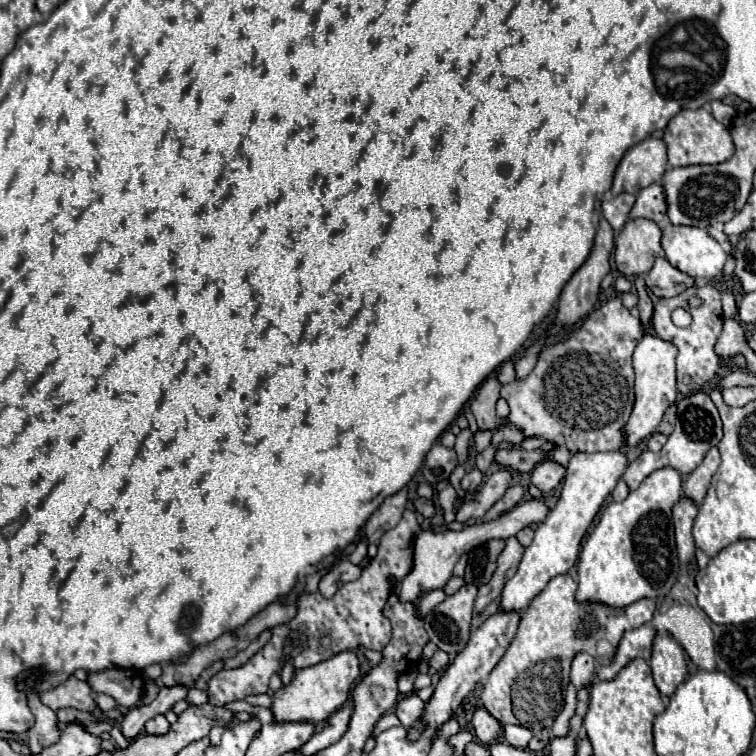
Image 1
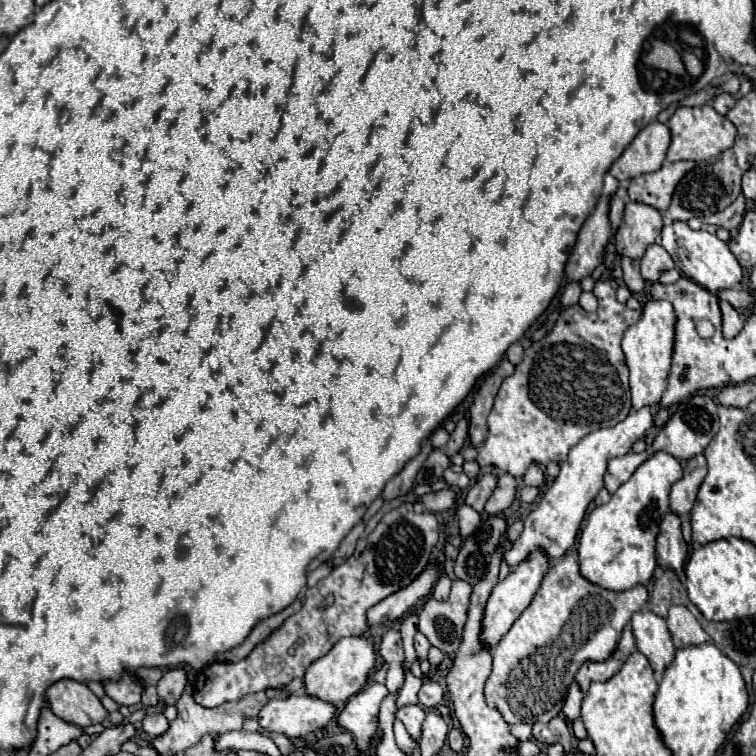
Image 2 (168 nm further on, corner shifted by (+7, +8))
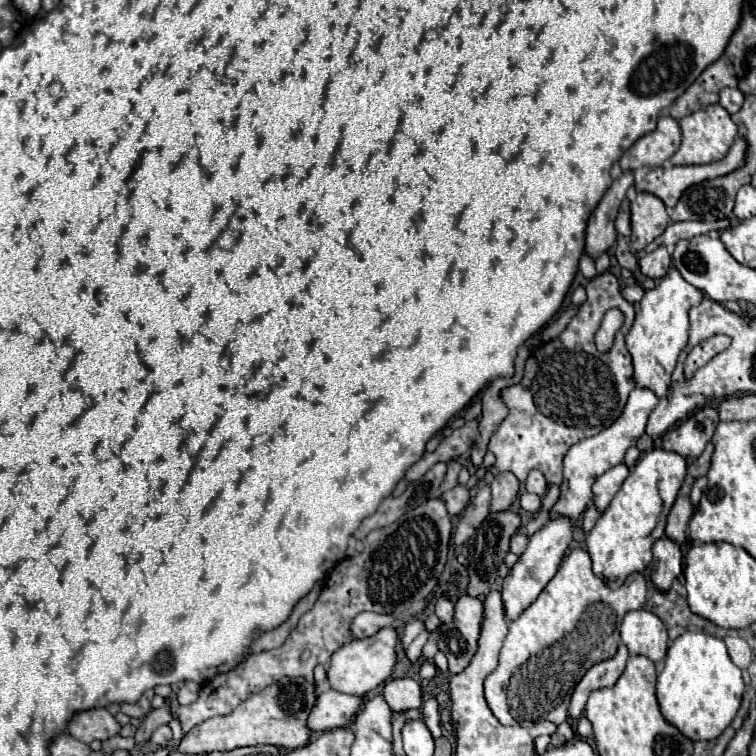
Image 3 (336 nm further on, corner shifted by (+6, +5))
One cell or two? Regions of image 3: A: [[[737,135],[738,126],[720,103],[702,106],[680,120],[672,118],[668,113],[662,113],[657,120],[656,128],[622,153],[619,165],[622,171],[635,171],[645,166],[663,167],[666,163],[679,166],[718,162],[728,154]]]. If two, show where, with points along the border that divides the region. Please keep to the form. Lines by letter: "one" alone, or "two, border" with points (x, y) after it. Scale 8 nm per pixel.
A: two, border (679, 120), (681, 140), (677, 150), (668, 159), (668, 162)

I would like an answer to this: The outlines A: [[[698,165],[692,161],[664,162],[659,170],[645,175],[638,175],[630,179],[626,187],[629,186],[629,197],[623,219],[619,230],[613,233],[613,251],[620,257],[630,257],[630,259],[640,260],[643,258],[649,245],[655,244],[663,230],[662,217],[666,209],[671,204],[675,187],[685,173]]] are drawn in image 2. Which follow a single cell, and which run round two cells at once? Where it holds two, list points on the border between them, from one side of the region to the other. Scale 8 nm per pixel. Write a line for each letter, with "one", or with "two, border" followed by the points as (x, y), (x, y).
A: two, border (627, 201), (643, 202), (653, 206), (663, 215)

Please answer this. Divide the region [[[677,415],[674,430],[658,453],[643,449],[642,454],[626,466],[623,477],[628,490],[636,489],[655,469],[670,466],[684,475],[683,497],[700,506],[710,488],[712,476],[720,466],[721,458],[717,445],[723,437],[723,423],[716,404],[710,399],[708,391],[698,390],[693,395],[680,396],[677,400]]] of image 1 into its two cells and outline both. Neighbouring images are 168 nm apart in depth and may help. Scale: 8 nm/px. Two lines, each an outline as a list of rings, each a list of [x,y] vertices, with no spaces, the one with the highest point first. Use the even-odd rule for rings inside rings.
[[[698,390],[693,395],[680,396],[677,400],[677,415],[674,430],[658,453],[643,449],[642,454],[626,466],[623,477],[628,490],[636,489],[655,469],[670,466],[686,476],[704,460],[706,452],[717,446],[723,437],[723,423],[716,404],[710,399],[708,391]]]
[[[714,446],[706,452],[702,463],[684,477],[682,496],[688,497],[696,506],[700,506],[720,463],[720,452],[718,452],[717,446]]]

